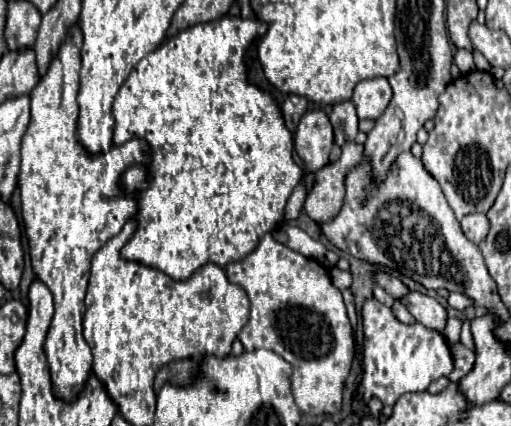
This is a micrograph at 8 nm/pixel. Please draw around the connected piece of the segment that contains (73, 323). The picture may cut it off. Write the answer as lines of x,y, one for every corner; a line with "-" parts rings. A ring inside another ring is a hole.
72,24
66,40
52,58
48,72
30,92
32,120
22,138
22,168
18,174
22,218
30,244
32,268
54,296
54,318
44,350
52,372
54,392
64,400
74,400
92,370
92,352
82,336
90,260
112,236
122,230
132,212
138,210
136,196
126,194
120,186
122,174
140,162
144,162
144,166
150,164
148,142
140,138
112,146
108,152
90,154
76,136
78,92
80,26

